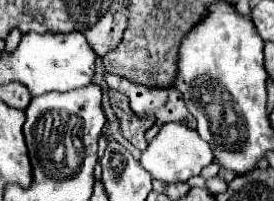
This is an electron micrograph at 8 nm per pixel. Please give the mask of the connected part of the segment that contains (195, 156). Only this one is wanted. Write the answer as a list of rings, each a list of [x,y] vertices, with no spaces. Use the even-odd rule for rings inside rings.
[[[167,123],[161,127],[159,135],[149,143],[149,147],[141,155],[141,167],[151,173],[153,179],[163,183],[179,183],[187,181],[201,173],[203,167],[207,167],[213,161],[213,151],[207,141],[203,141],[193,129],[189,129],[183,123]]]

